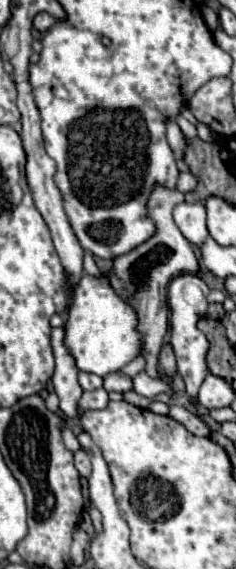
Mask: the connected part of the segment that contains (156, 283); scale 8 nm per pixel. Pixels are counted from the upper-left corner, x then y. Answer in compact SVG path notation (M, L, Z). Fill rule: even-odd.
M154 187L148 209L150 209L150 219L156 223L156 235L150 237L146 243L136 247L134 251L120 255L114 259L110 267L110 287L116 291L116 295L126 301L138 317L138 333L142 335L142 349L140 355L146 361L146 373L150 377L156 377L156 363L158 363L158 353L162 349L162 341L168 333L168 303L166 303L166 287L168 283L180 275L180 273L192 273L196 275L200 271L198 259L192 251L192 245L186 241L186 237L178 231L174 219L172 219L172 209L174 205L182 203L184 195L180 191L170 191L166 187Z

